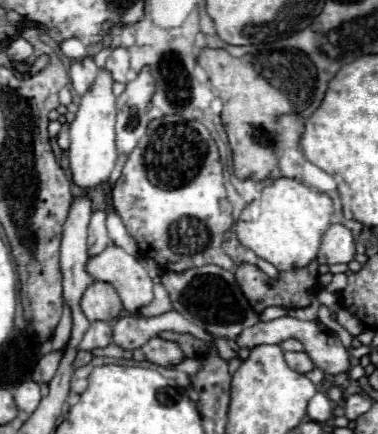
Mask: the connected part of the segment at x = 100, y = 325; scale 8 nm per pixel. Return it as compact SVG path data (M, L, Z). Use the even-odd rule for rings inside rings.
M92 322L82 342L78 344L78 350L94 350L108 346L110 342L112 342L112 326L108 322Z

